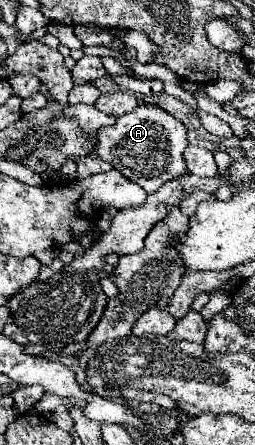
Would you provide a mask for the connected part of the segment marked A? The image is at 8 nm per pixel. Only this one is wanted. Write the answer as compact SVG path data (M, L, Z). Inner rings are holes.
M143 103L131 113L117 117L113 127L99 131L97 155L99 159L111 163L129 181L143 187L147 193L155 193L163 183L185 175L183 151L187 147L187 127L183 127L165 109L153 103Z

